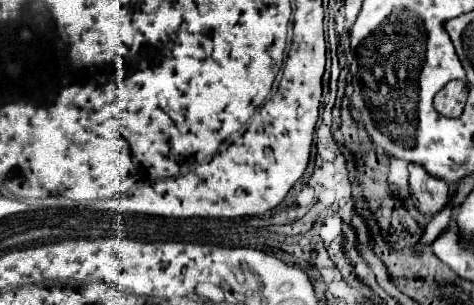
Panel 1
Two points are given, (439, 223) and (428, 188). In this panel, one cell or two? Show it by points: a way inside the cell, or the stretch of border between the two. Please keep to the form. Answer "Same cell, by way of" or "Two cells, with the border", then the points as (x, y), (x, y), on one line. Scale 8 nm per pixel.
Two cells, with the border (432, 217), (435, 217), (437, 214), (440, 214), (442, 211), (444, 211), (444, 209), (448, 207), (449, 202), (451, 200)

